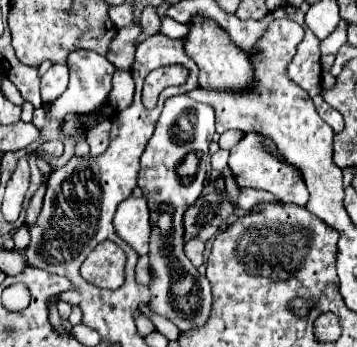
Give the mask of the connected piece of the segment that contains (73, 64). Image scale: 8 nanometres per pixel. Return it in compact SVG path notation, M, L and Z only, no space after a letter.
M86 49L72 51L66 59L66 65L70 69L70 85L56 101L50 103L50 111L48 111L48 115L58 121L64 121L68 115L84 115L100 109L112 91L112 75L116 71L104 55Z

